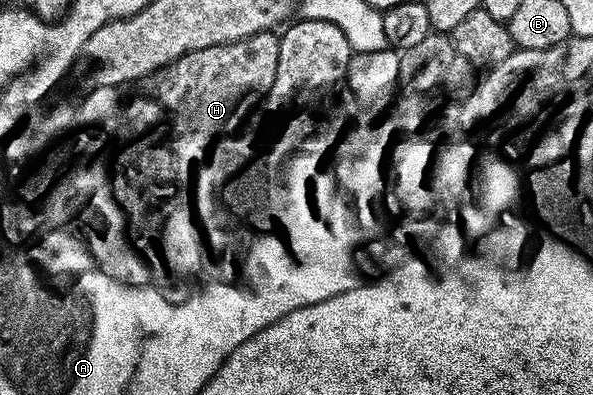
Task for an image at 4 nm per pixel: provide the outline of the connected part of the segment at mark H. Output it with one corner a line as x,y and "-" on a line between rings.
261,31
255,35
244,37
238,41
231,43
224,43
212,45
206,49
196,49
192,53
184,53
184,57
180,57
176,61
172,61
167,67
161,67
160,70
155,71
153,75
149,76
148,84
150,83
149,94
157,99
162,104
167,112
175,111
178,115
183,115
190,124
189,130
204,144
204,163
210,166
212,174
218,178
218,181
225,181
231,179
232,176
238,174
240,171
247,170
251,166
250,158
258,151
258,130
261,129
262,111
258,106
261,105
265,99
271,98
270,90
276,81
276,61
280,61
280,45
278,44
279,36
274,31

